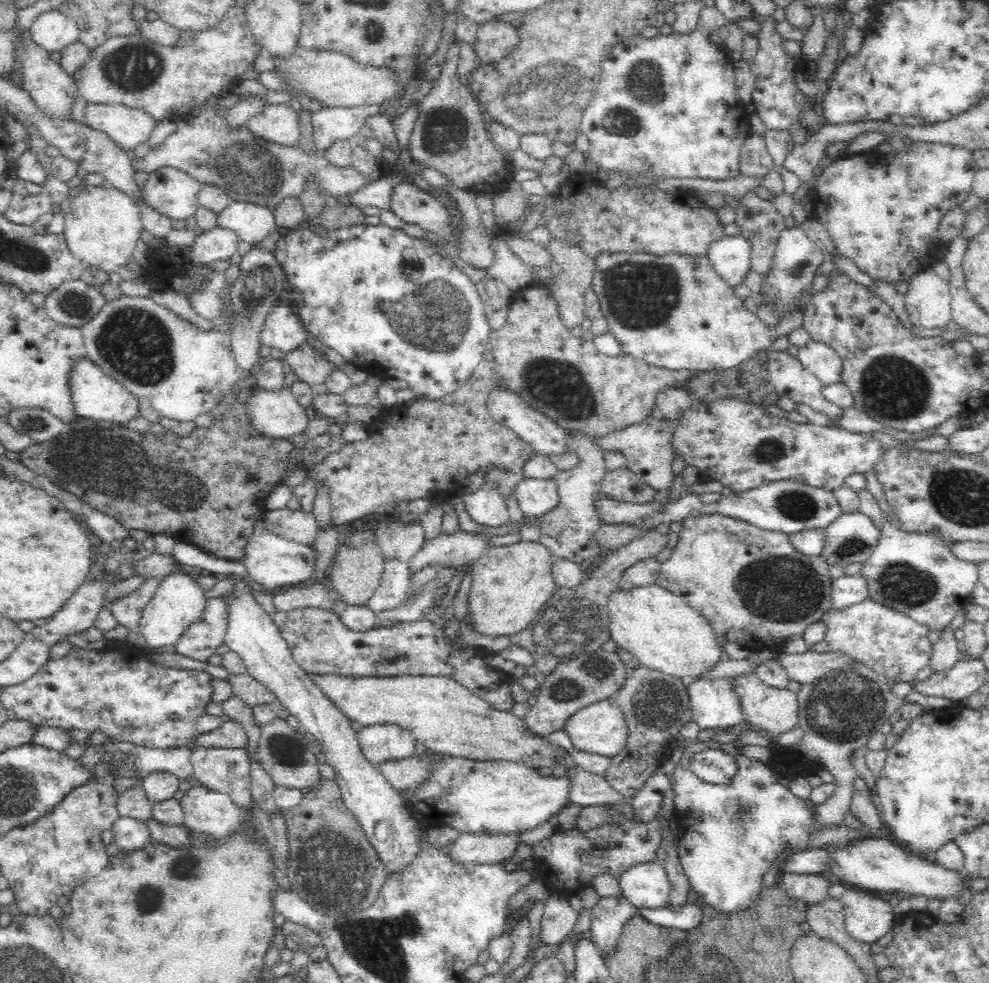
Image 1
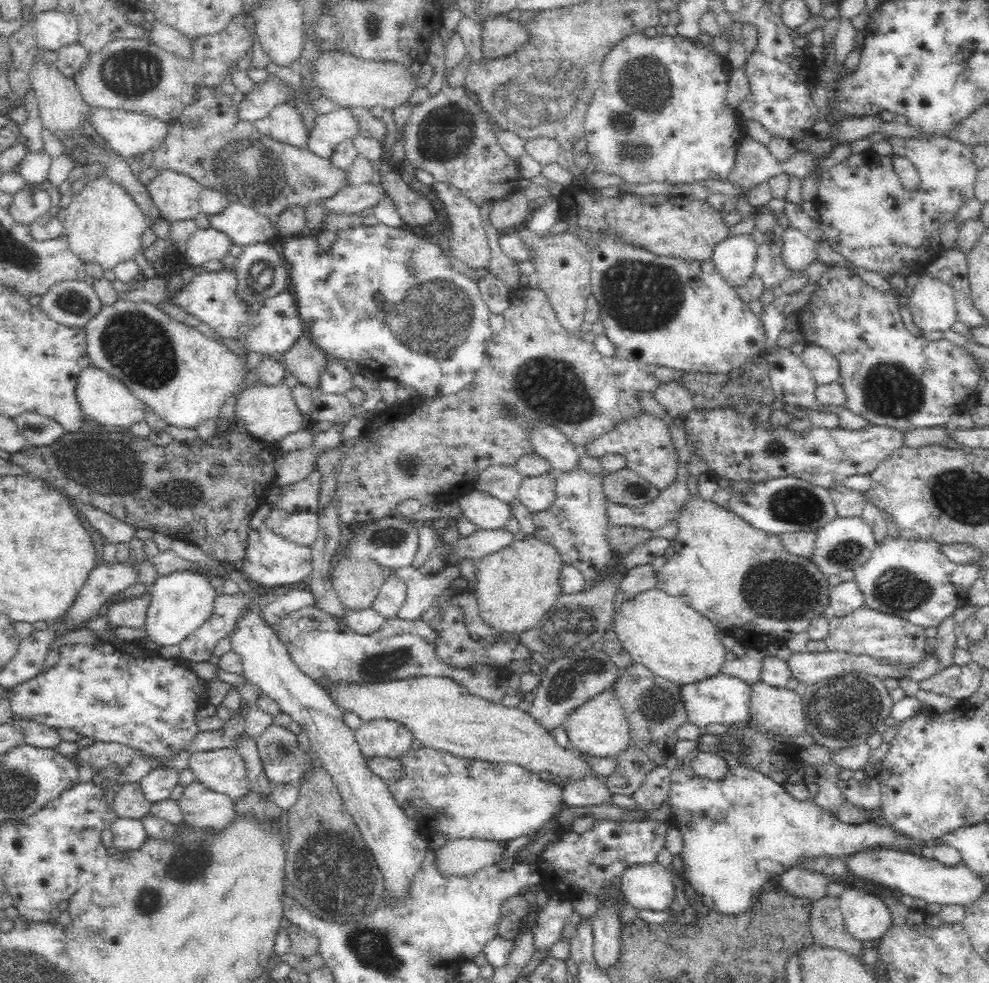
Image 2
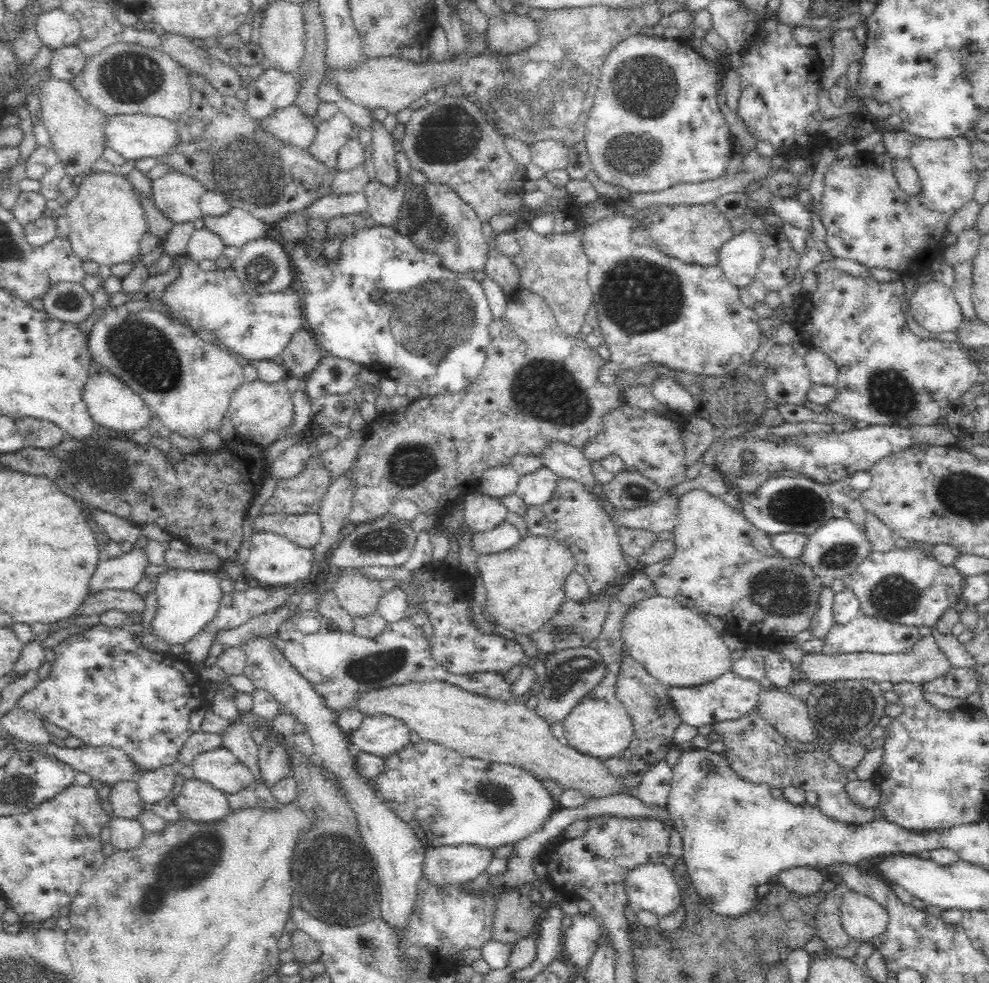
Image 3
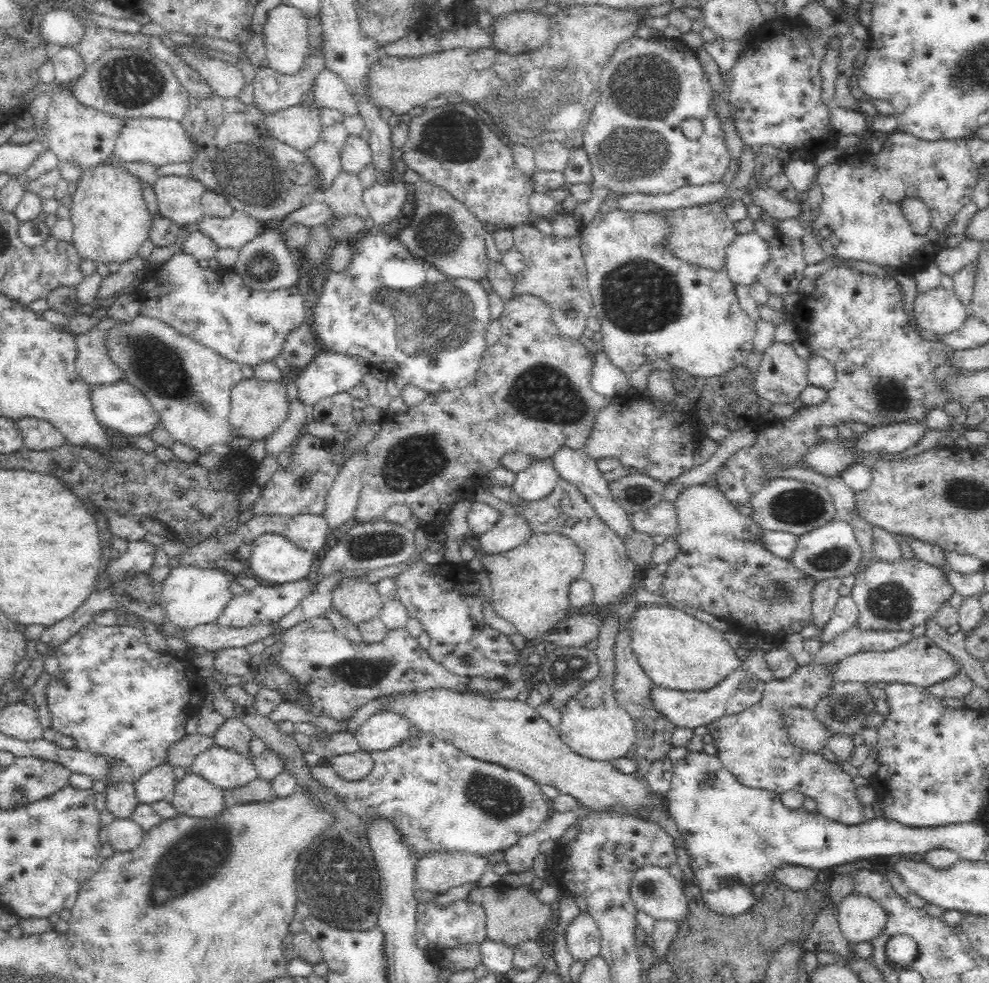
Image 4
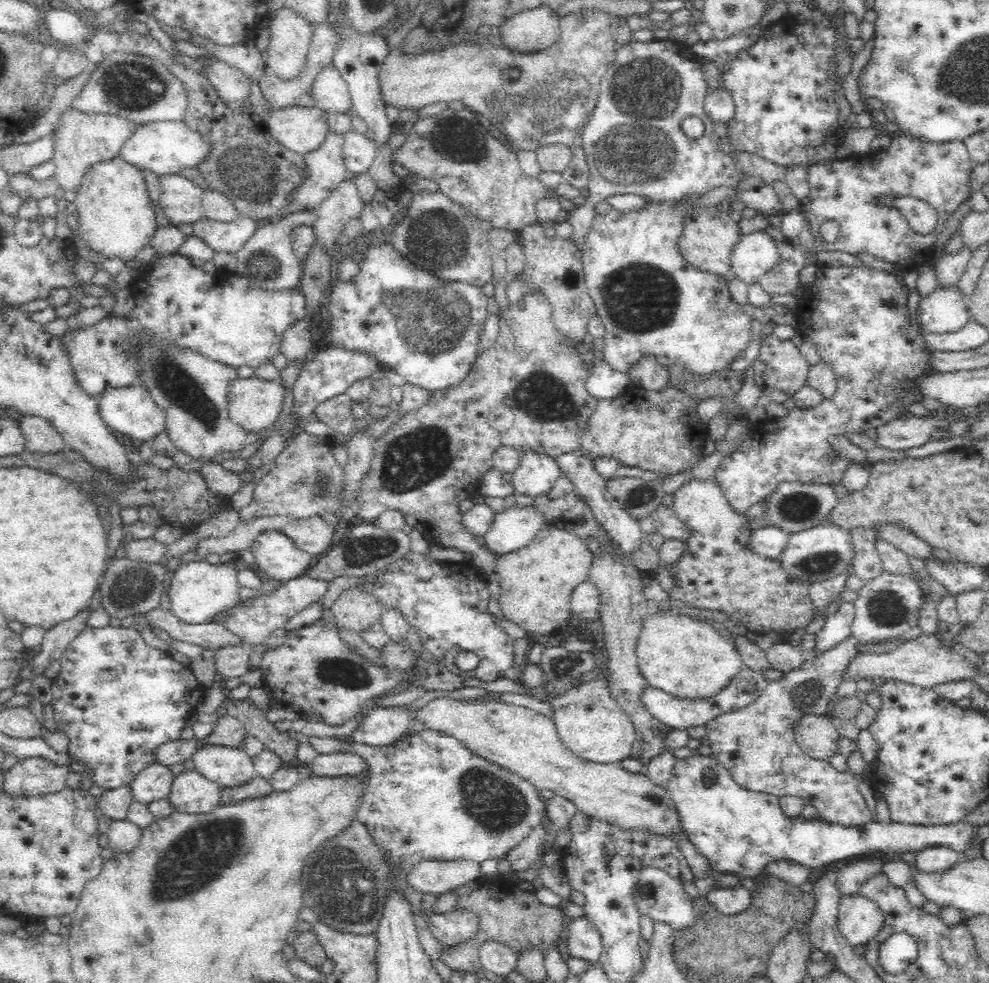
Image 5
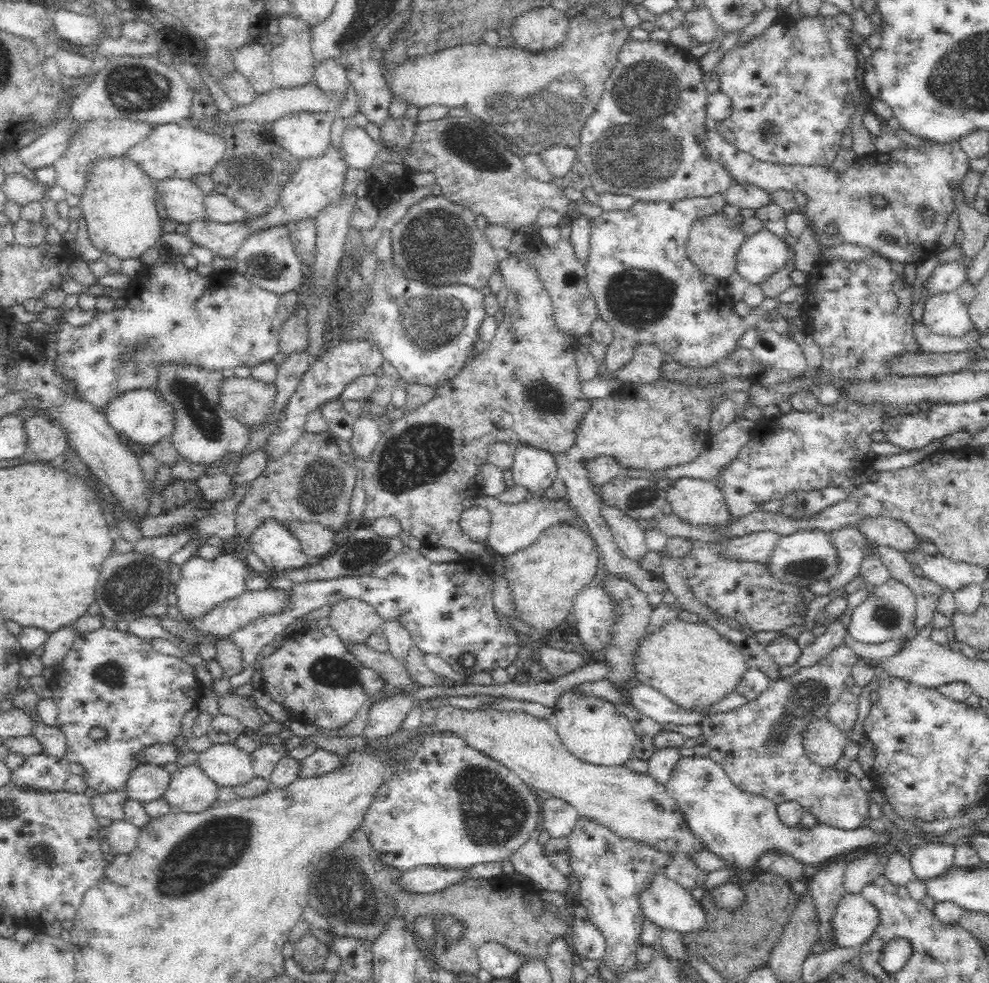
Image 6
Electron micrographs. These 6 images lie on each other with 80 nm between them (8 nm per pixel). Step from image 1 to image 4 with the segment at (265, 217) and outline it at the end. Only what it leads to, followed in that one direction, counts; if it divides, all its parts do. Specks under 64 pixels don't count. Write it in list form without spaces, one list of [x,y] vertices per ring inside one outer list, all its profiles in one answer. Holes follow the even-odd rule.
[[[234,209],[227,217],[204,215],[197,223],[199,232],[208,234],[220,249],[240,250],[263,232],[261,221],[239,209]]]

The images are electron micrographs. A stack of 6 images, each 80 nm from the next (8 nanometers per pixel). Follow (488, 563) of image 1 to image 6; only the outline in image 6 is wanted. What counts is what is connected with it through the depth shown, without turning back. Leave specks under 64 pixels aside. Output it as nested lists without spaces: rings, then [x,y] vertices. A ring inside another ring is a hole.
[[[562,523],[546,528],[539,534],[536,542],[530,544],[528,548],[523,548],[514,554],[504,555],[504,560],[502,559],[504,578],[510,589],[513,612],[517,619],[524,622],[526,626],[538,630],[541,635],[562,624],[573,612],[573,598],[578,590],[594,578],[598,561],[598,550],[594,546],[592,537],[578,528],[577,523]]]

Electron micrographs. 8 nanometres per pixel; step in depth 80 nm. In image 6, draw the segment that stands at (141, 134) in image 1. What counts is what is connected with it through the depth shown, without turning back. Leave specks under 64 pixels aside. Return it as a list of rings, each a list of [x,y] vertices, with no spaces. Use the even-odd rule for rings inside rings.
[[[186,123],[157,124],[146,133],[138,142],[126,149],[125,157],[138,165],[151,179],[161,181],[170,177],[190,179],[197,174],[208,174],[211,168],[221,159],[225,144],[218,136],[199,131]]]

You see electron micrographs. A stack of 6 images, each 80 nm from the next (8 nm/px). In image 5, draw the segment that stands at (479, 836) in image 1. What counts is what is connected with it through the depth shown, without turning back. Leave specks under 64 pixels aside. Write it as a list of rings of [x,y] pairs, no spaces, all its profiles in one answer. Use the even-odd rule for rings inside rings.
[[[420,860],[409,868],[406,880],[420,892],[439,896],[483,877],[480,864],[474,860]]]

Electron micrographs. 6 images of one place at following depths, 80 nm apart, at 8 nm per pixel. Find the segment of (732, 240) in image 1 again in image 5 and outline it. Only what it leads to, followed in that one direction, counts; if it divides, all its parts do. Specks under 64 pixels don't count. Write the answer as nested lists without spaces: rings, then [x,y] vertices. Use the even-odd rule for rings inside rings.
[[[766,232],[741,235],[730,254],[729,275],[747,286],[759,283],[760,278],[778,264],[778,260],[780,255],[776,251],[776,243]]]

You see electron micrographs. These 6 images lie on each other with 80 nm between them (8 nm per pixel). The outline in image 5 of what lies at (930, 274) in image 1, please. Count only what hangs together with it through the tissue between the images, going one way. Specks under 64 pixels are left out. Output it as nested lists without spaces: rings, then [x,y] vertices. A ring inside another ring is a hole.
[[[939,287],[929,296],[920,298],[918,326],[930,333],[957,331],[971,320],[967,306],[956,289]]]

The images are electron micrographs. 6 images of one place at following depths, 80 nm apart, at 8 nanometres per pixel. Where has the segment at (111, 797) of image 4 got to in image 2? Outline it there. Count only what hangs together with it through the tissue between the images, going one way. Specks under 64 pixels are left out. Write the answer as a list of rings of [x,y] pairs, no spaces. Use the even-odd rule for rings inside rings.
[[[123,783],[116,790],[113,808],[120,818],[141,820],[150,815],[151,803],[143,794],[140,783]]]

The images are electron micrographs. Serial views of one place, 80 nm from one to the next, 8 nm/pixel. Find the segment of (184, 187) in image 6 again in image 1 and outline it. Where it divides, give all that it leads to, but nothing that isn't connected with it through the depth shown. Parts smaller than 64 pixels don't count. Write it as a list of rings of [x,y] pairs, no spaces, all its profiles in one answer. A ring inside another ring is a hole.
[[[160,167],[148,173],[148,179],[141,188],[142,197],[157,214],[166,215],[171,220],[183,219],[195,214],[199,205],[198,191],[201,182],[176,167]]]

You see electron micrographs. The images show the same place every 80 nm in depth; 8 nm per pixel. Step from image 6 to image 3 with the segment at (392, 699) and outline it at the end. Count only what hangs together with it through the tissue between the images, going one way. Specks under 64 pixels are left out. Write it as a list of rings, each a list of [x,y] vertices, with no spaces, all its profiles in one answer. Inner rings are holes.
[[[385,715],[365,717],[362,725],[350,734],[357,752],[384,759],[404,749],[412,735],[402,721]]]

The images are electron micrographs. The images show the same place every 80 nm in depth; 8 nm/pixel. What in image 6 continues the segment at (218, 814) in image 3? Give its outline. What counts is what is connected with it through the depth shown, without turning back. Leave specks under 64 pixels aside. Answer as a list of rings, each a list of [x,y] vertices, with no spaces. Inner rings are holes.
[[[184,764],[171,775],[171,782],[163,797],[170,807],[182,812],[202,812],[219,801],[219,786],[216,785],[196,764]]]

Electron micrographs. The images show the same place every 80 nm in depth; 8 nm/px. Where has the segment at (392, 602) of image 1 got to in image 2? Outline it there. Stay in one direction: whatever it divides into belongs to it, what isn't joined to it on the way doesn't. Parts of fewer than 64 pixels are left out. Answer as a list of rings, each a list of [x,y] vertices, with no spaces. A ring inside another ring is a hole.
[[[392,572],[385,577],[378,594],[372,601],[372,608],[385,619],[395,616],[407,595],[406,581]]]

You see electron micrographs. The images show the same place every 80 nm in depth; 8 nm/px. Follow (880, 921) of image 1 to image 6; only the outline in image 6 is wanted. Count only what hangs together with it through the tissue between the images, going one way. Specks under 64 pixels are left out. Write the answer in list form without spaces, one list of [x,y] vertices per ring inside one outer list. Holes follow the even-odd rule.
[[[846,893],[834,914],[834,933],[838,945],[858,949],[876,932],[880,924],[878,909],[858,894]]]

